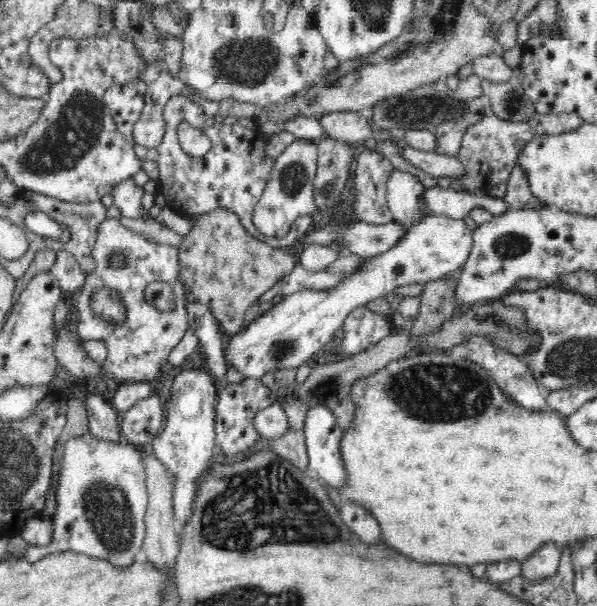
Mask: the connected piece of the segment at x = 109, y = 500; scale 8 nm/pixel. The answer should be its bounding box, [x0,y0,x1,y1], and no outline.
[19,431,149,563]

